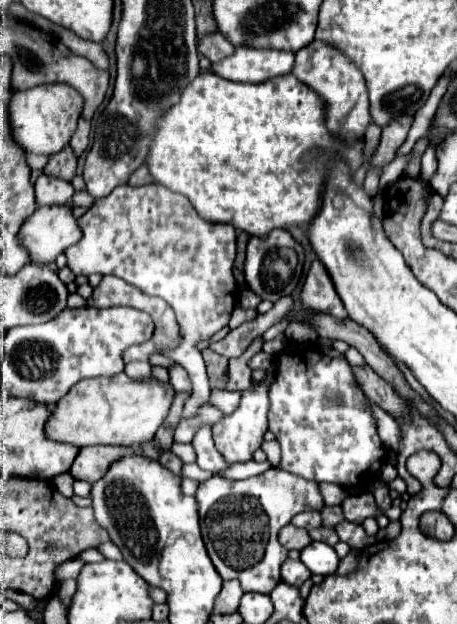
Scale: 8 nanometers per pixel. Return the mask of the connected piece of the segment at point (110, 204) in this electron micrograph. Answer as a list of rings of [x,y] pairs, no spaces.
[[[122,184],[114,188],[108,196],[98,198],[84,216],[80,216],[80,228],[82,228],[82,240],[70,246],[64,254],[68,258],[68,268],[78,276],[90,276],[90,274],[112,274],[122,278],[124,282],[138,288],[142,294],[160,296],[164,298],[176,312],[180,330],[182,330],[182,342],[178,348],[166,352],[168,358],[180,362],[194,386],[194,402],[192,396],[184,402],[182,416],[190,418],[202,400],[210,398],[210,384],[206,376],[206,366],[202,360],[200,350],[196,348],[198,342],[212,338],[222,326],[228,324],[230,314],[234,310],[236,302],[236,282],[232,276],[232,264],[236,256],[236,230],[226,224],[212,224],[198,216],[198,212],[192,208],[190,200],[182,194],[174,194],[166,190],[162,184],[148,184],[148,186],[128,186]]]

